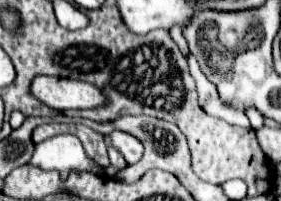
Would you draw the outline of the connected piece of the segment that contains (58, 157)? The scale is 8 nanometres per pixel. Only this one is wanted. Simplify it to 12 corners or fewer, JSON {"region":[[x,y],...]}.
{"region":[[71,134],[37,144],[31,164],[43,170],[101,168]]}

